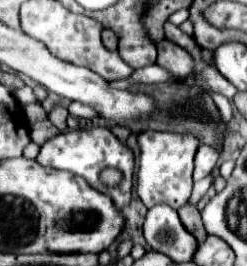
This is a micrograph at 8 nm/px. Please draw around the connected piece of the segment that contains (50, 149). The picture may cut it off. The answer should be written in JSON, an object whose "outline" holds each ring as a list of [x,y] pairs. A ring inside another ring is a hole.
{"outline":[[[95,126],[95,128],[85,128],[85,130],[69,130],[53,136],[41,146],[41,152],[37,156],[37,162],[45,168],[55,168],[55,170],[67,170],[73,174],[83,176],[95,190],[111,196],[117,204],[117,208],[123,208],[131,200],[131,188],[133,188],[133,168],[135,168],[135,158],[133,152],[111,134],[111,130]],[[105,168],[115,168],[123,174],[121,182],[113,188],[107,188],[101,182],[101,172]]]}

